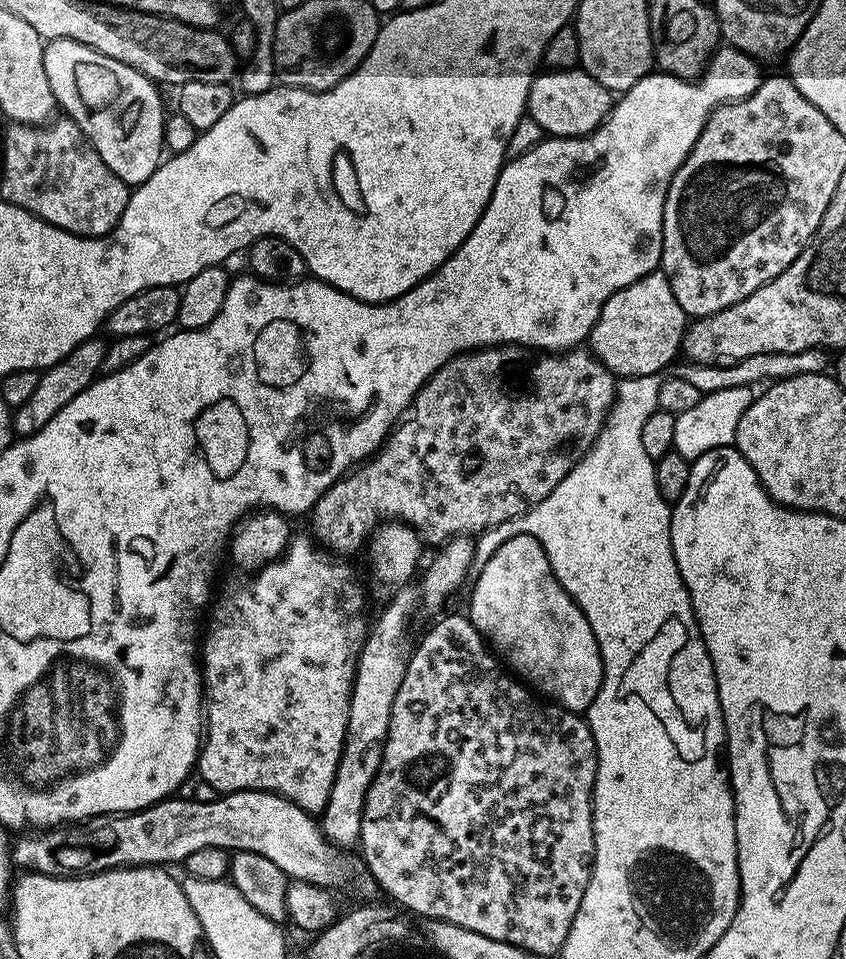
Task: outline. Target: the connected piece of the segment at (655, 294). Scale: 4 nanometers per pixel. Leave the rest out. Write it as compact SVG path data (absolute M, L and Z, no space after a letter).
M657 270L638 278L630 286L618 290L605 302L598 314L598 322L594 322L592 327L590 351L617 378L655 376L663 373L663 368L669 363L668 368L677 359L676 355L681 355L685 331L686 317L682 306L678 306L678 298L674 298L674 290L667 276L663 271Z

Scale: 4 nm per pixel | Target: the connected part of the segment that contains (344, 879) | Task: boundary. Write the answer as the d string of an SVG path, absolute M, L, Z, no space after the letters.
M229 792L227 794L217 795L215 800L198 800L189 798L189 800L176 800L177 798L169 798L160 800L156 804L152 804L149 808L139 808L137 812L126 812L123 814L113 814L110 816L93 816L91 820L81 820L73 823L71 826L57 826L53 829L45 829L37 832L23 833L17 841L13 841L12 861L17 867L24 867L24 870L36 871L45 876L58 876L61 878L71 877L73 874L91 874L93 872L106 872L109 868L126 868L129 866L172 866L175 862L183 862L190 854L194 854L194 850L202 850L203 848L223 848L232 852L253 852L254 854L262 854L266 858L270 858L270 862L274 862L278 866L278 870L282 870L292 880L301 880L302 882L310 882L318 885L319 888L331 889L332 884L348 884L356 876L356 864L347 856L347 851L341 850L334 846L333 841L324 835L321 825L318 823L317 817L311 812L302 810L294 802L290 802L285 796L279 796L277 792Z

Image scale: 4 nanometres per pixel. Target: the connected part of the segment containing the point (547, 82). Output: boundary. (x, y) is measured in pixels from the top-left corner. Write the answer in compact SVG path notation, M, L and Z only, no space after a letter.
M583 67L542 72L533 75L526 112L549 137L588 136L608 116L614 103L613 93Z

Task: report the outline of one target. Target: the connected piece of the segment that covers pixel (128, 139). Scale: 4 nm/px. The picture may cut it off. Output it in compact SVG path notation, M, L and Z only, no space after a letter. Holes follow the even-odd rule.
M49 40L44 45L44 66L50 89L56 95L56 103L67 119L74 121L84 131L84 136L98 150L102 162L110 166L110 170L119 172L125 184L135 186L146 182L146 178L161 163L161 145L164 144L164 100L160 97L161 89L149 76L143 76L138 70L126 66L122 62L114 62L114 58L106 58L106 54L98 54L98 50L90 50L90 46L82 46L82 42L73 40ZM120 144L128 144L124 148L124 165L120 165Z

